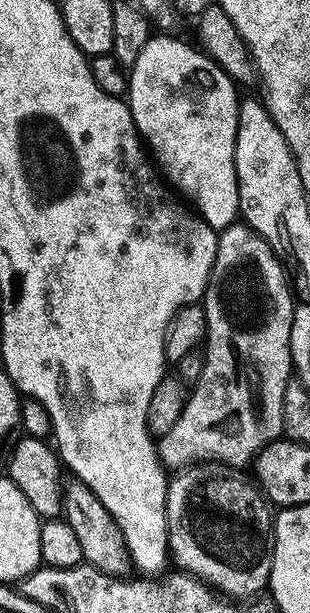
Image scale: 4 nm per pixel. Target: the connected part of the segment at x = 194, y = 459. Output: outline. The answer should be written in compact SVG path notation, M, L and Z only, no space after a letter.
M233 224L219 231L214 264L202 299L208 346L208 350L203 351L202 374L191 387L189 394L192 395L184 411L177 416L176 423L173 426L171 423L155 443L156 455L169 471L176 472L201 461L219 461L243 469L265 446L281 439L284 433L284 392L294 374L290 352L294 301L288 291L284 266L276 258L279 257L272 245L248 226Z

